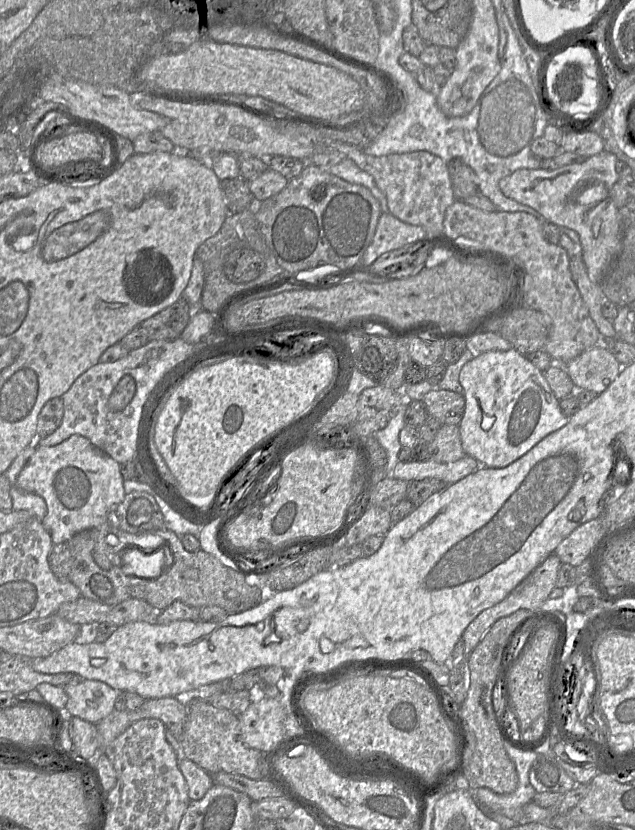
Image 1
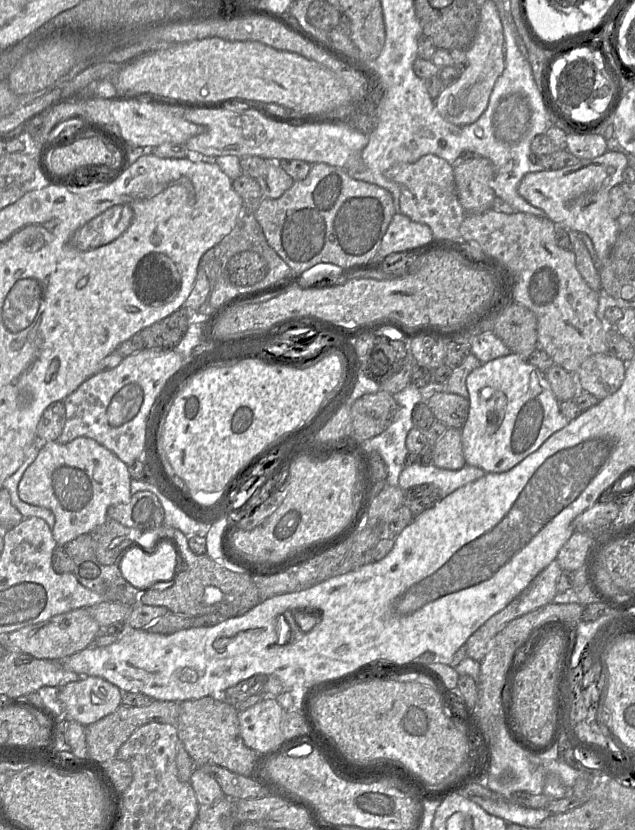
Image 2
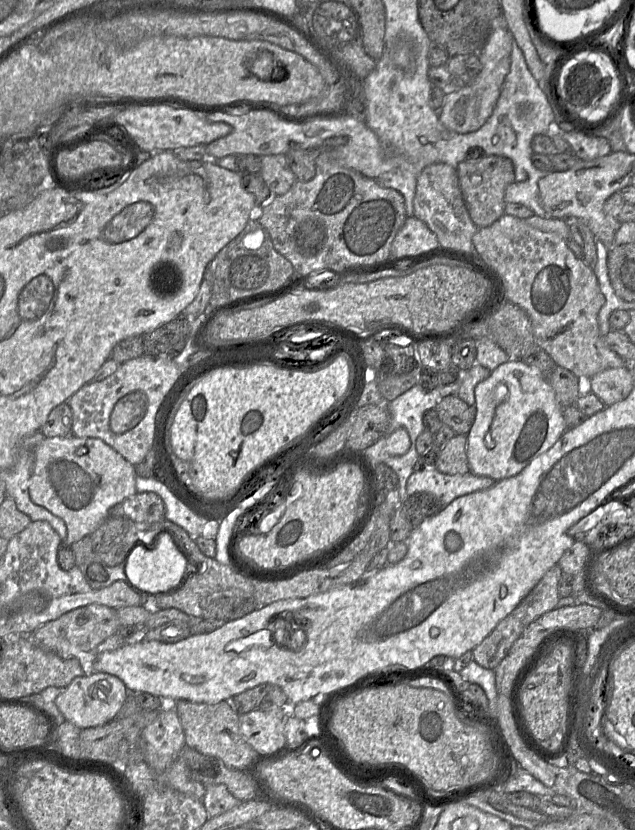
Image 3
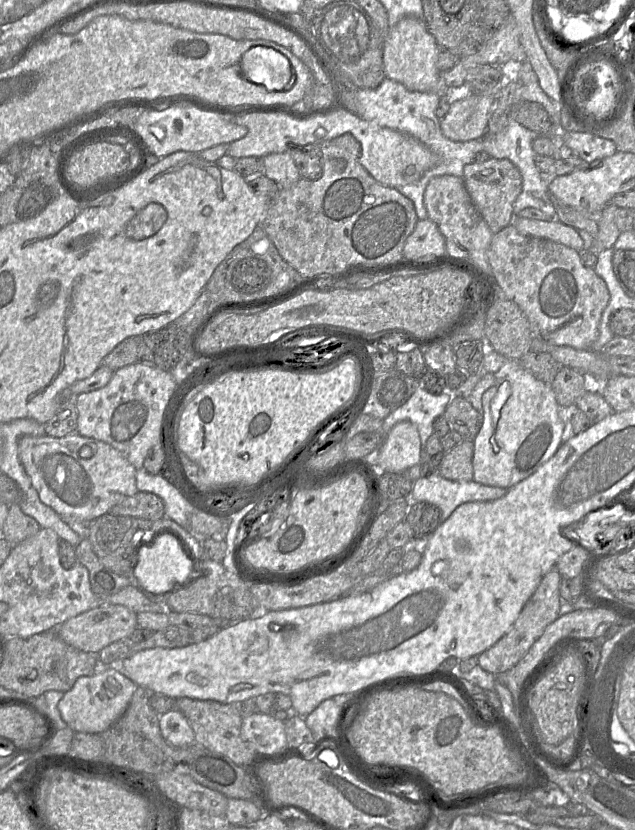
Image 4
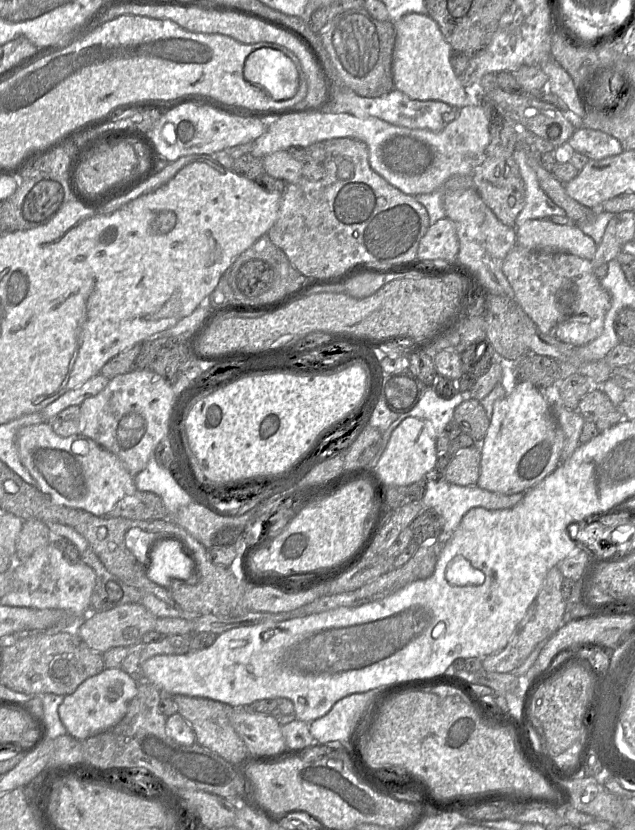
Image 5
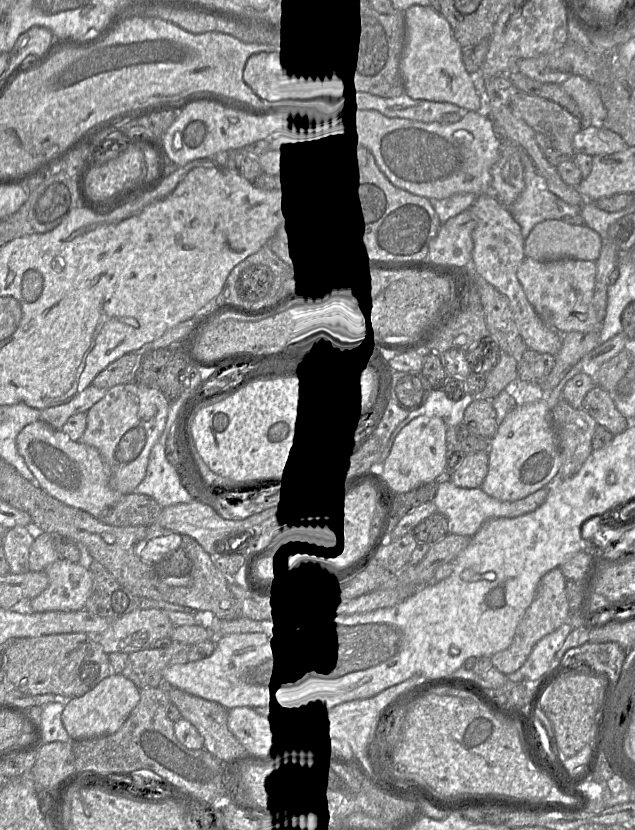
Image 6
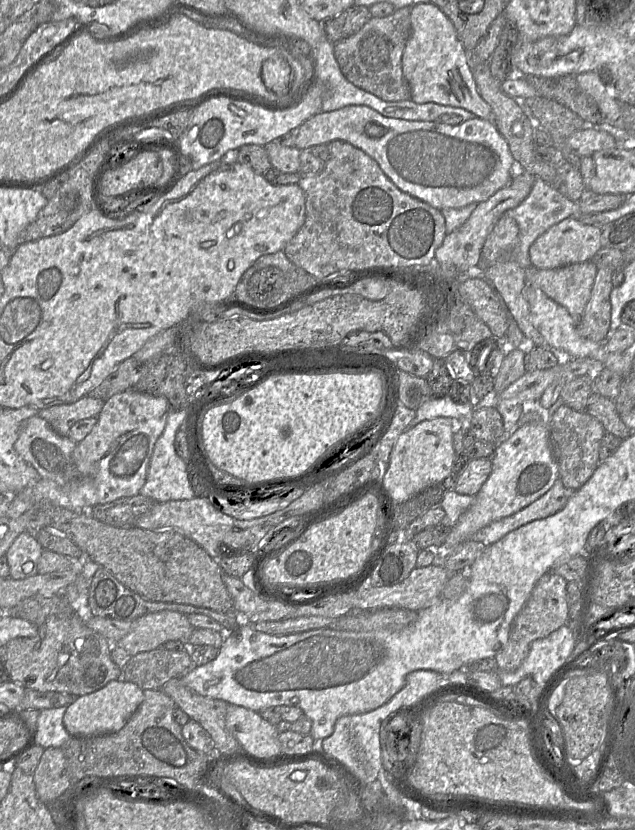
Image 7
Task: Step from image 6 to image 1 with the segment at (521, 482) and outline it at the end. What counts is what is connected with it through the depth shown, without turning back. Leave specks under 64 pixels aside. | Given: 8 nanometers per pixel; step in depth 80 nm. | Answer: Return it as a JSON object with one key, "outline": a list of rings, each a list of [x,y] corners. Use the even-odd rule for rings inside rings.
{"outline":[[[513,347],[477,355],[462,367],[459,382],[465,398],[465,411],[458,425],[462,448],[481,466],[508,466],[569,421],[543,372]]]}

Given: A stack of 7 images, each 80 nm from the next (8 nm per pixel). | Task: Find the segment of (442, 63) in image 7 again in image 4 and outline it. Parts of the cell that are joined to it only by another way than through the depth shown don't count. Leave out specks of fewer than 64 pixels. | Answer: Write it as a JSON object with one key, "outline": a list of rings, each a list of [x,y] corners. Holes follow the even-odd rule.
{"outline":[[[413,16],[403,17],[389,30],[384,39],[383,63],[386,77],[412,91],[433,92],[440,97],[445,96],[449,87],[443,82],[437,66],[439,49],[440,46],[422,19]]]}

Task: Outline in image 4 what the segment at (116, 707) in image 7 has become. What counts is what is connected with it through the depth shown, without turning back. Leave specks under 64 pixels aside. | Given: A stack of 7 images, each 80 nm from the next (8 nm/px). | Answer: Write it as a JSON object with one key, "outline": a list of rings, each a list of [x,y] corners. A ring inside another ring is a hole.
{"outline":[[[99,663],[98,671],[96,673],[90,676],[79,677],[73,687],[64,692],[57,708],[63,721],[74,732],[102,733],[111,727],[126,711],[137,687],[138,686],[131,679],[121,673],[116,666],[100,668]]]}

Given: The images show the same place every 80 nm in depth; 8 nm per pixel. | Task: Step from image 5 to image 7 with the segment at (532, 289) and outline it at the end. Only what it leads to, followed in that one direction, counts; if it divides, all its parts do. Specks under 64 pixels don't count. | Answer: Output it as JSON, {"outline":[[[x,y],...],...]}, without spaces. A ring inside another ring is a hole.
{"outline":[[[592,261],[555,269],[531,266],[524,270],[527,284],[539,288],[549,298],[565,307],[576,325],[581,323],[598,270]]]}

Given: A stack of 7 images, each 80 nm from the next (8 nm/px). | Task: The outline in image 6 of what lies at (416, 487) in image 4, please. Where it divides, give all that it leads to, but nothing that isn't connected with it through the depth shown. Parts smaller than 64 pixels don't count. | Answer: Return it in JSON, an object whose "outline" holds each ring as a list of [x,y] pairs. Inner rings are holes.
{"outline":[[[557,474],[551,482],[523,499],[513,502],[502,502],[487,495],[481,488],[460,488],[451,481],[438,484],[433,504],[448,521],[448,534],[472,537],[488,520],[497,518],[515,518],[537,509],[546,499],[549,490],[556,487],[562,480]]]}

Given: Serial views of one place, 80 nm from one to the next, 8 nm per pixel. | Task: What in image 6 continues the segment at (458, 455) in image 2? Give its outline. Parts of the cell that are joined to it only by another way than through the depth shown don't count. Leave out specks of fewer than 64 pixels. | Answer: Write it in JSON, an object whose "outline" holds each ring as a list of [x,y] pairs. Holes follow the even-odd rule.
{"outline":[[[488,452],[468,454],[454,470],[450,481],[460,488],[479,488],[487,475],[488,463]]]}

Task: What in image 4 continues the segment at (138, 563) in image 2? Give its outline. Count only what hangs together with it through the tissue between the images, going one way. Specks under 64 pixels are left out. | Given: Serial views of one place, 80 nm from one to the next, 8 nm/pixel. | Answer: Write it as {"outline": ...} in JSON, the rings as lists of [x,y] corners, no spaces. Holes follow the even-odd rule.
{"outline":[[[157,535],[156,540],[142,546],[137,555],[133,568],[133,578],[142,591],[156,595],[165,595],[175,587],[182,585],[192,574],[192,562],[184,553],[180,544],[171,535]]]}

